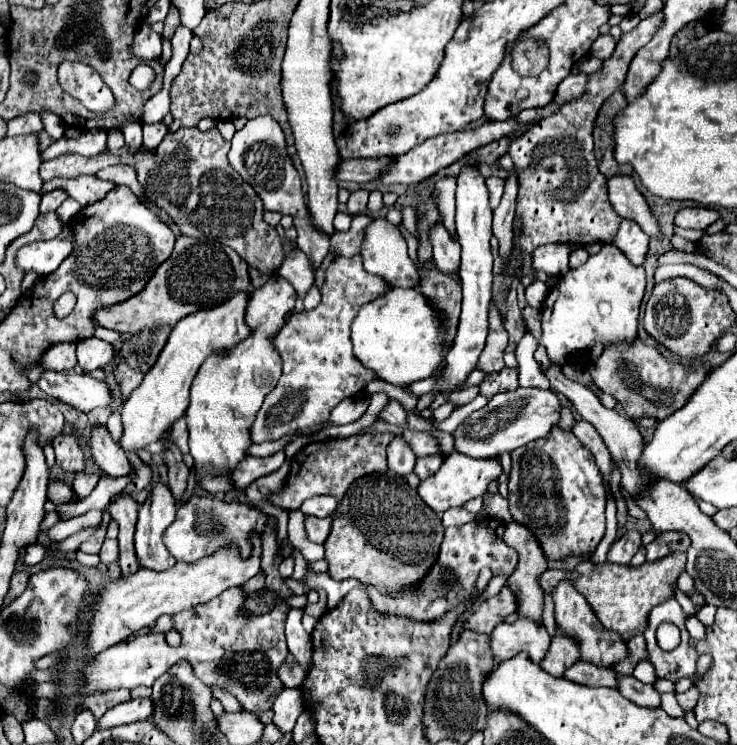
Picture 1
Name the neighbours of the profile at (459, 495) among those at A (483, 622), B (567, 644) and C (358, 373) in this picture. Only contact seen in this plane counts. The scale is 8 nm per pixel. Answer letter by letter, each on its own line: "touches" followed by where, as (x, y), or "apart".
A: apart
B: apart
C: apart

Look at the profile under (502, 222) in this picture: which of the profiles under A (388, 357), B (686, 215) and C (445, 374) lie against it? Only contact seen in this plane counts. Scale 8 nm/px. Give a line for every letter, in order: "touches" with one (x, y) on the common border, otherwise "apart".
A: apart
B: apart
C: touches (491, 222)

